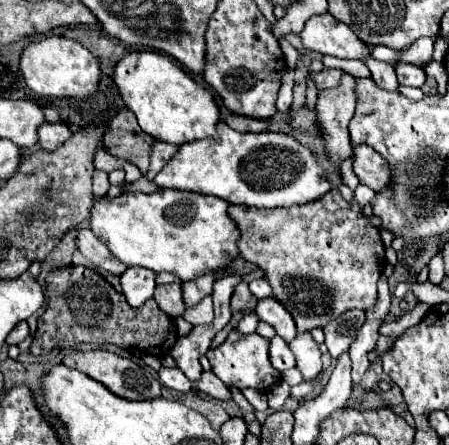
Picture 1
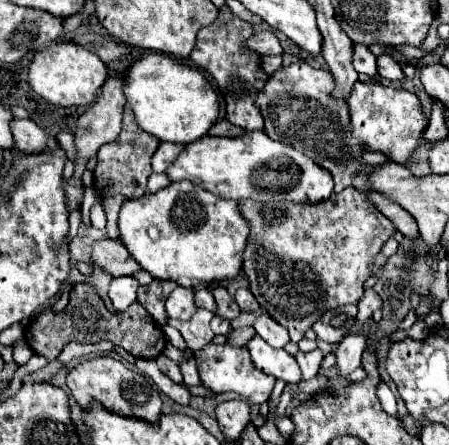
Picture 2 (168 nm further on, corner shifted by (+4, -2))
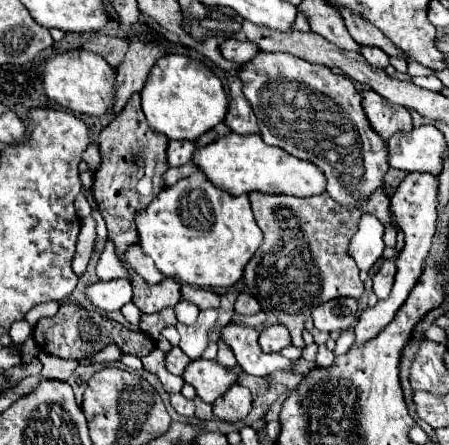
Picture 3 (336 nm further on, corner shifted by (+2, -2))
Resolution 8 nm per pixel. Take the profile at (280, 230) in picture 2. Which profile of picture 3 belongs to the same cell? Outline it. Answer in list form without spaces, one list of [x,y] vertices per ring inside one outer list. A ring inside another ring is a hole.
[[[382,187],[360,201],[358,207],[340,205],[330,199],[328,193],[306,199],[264,193],[250,193],[248,197],[256,223],[264,233],[264,243],[256,249],[254,257],[244,269],[246,285],[262,309],[276,315],[278,323],[288,327],[292,345],[304,347],[304,321],[312,315],[314,307],[338,297],[360,299],[364,295],[360,269],[350,257],[348,247],[358,231],[360,217],[366,213],[376,215],[382,225],[398,231],[398,227],[392,223],[390,199]]]

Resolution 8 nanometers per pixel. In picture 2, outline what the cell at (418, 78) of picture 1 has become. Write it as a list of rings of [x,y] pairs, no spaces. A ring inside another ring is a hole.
[[[380,55],[376,57],[376,65],[378,65],[378,75],[380,77],[386,77],[386,79],[404,79],[404,73],[402,73],[402,67],[388,55]]]

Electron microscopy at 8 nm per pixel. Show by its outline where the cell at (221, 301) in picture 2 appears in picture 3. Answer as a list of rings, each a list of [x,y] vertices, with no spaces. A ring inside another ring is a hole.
[[[182,285],[182,297],[192,301],[194,305],[198,305],[200,309],[218,309],[220,307],[220,295],[214,291]]]

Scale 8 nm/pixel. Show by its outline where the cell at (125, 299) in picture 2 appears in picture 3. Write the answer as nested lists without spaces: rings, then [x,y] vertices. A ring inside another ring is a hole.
[[[128,279],[98,281],[86,287],[88,299],[104,311],[120,311],[126,303],[132,301],[132,285]]]

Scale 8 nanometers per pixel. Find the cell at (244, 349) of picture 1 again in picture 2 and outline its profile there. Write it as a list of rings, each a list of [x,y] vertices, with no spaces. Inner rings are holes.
[[[208,343],[204,349],[194,353],[194,359],[198,363],[202,387],[210,389],[212,393],[234,391],[234,393],[242,395],[244,399],[248,399],[250,403],[258,403],[258,405],[266,403],[270,399],[276,377],[270,377],[270,375],[264,375],[262,371],[256,371],[256,367],[252,367],[252,361],[248,359],[246,347],[228,347],[228,345]]]

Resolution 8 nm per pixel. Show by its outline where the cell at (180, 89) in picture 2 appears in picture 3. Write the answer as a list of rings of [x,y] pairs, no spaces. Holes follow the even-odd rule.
[[[164,55],[152,67],[150,77],[140,93],[142,111],[152,127],[168,139],[196,141],[202,133],[224,121],[228,99],[220,79],[204,63],[186,55]]]

